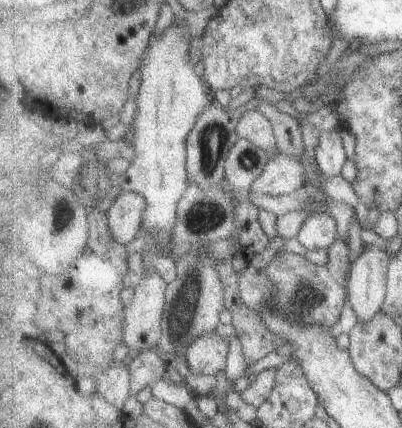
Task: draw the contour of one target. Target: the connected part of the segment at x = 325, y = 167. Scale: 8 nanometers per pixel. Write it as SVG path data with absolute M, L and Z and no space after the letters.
M341 129L328 131L320 136L318 146L315 148L315 161L324 177L340 176L348 159L341 138Z

